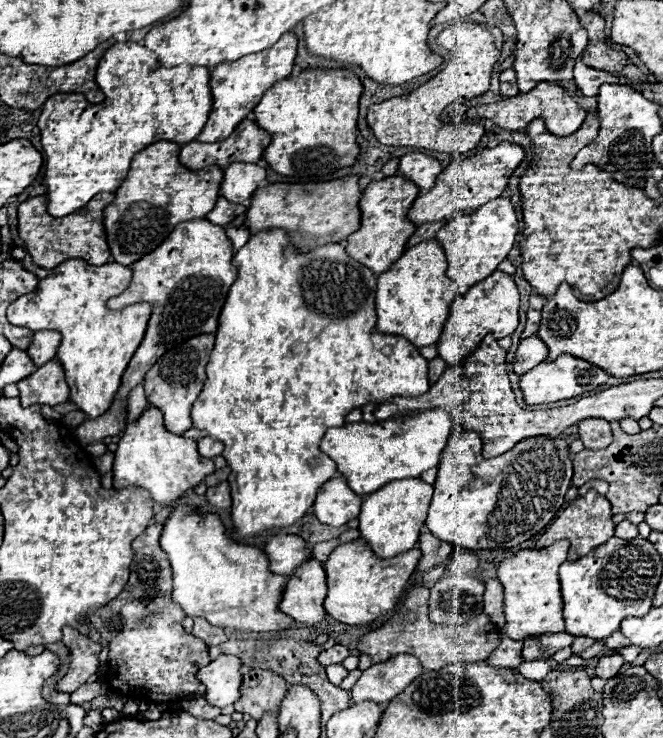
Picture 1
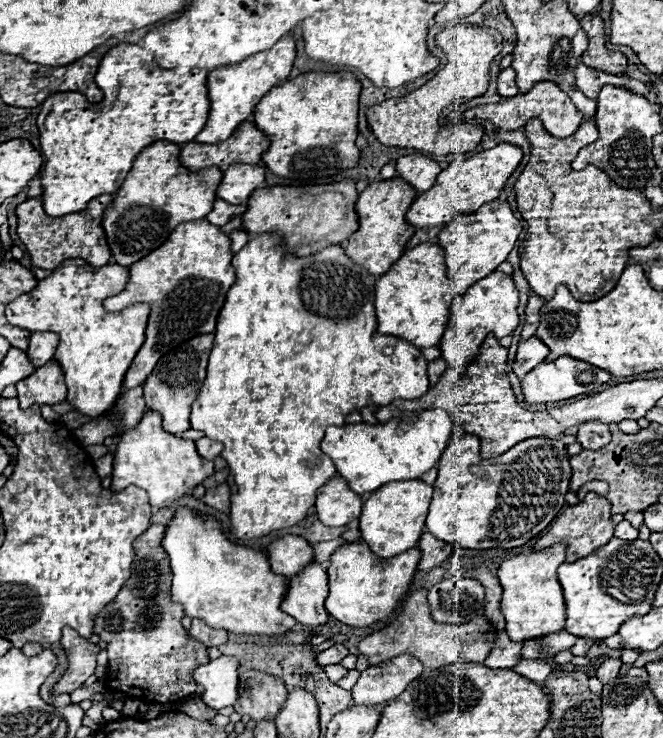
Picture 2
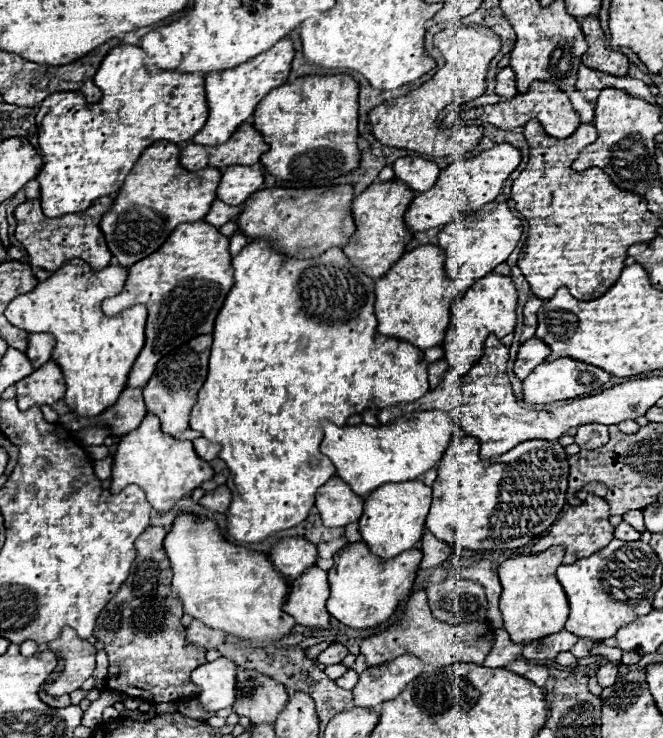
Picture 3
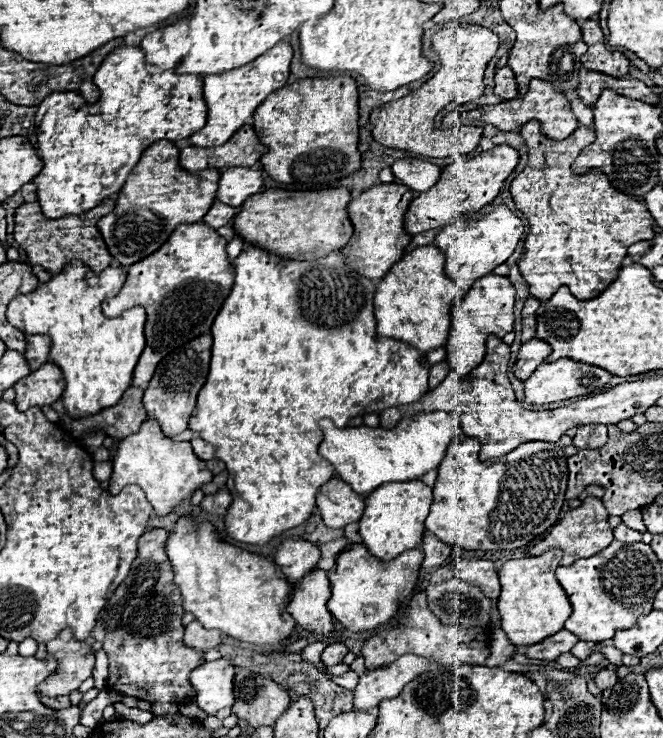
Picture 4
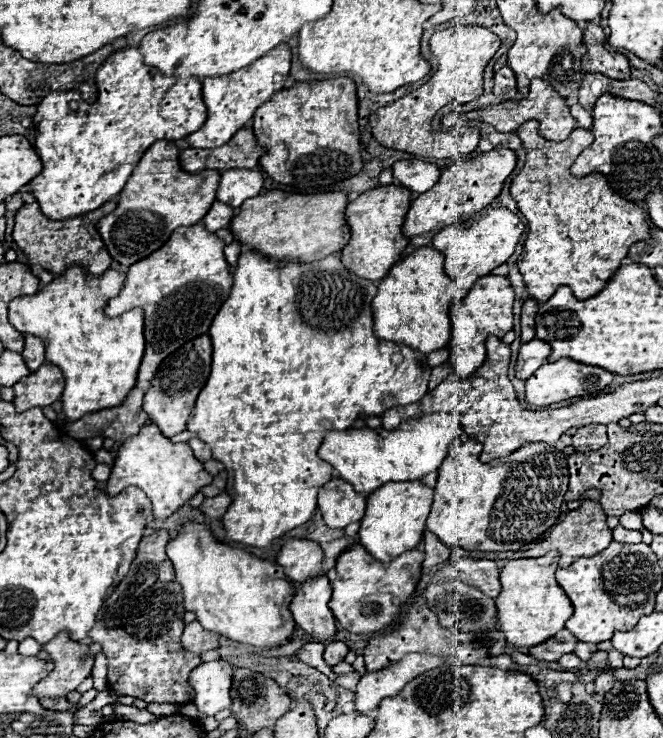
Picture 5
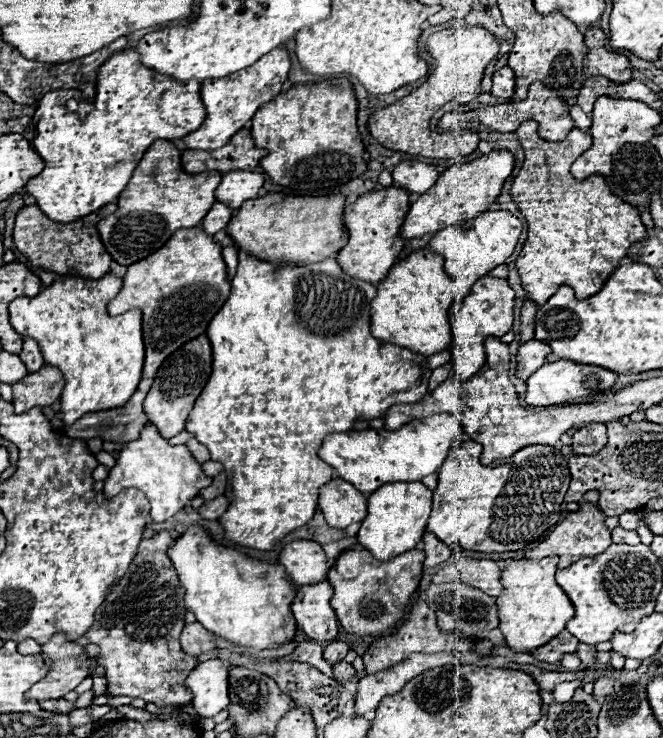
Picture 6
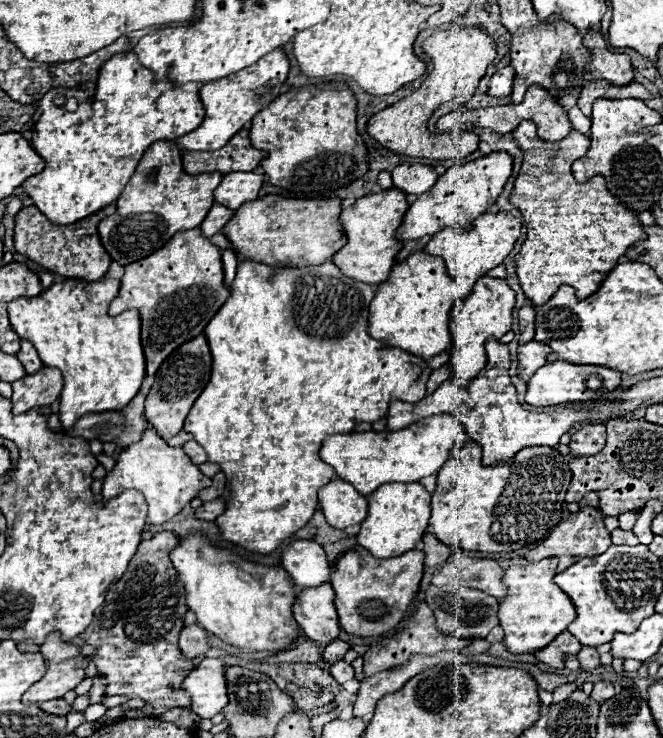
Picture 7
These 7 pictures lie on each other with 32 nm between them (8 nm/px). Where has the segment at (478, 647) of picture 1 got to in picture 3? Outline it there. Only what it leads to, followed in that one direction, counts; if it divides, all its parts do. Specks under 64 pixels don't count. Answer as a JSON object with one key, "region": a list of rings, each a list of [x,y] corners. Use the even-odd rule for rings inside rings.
{"region":[[[412,592],[402,616],[386,630],[368,636],[360,644],[360,652],[366,656],[368,666],[380,666],[402,654],[414,654],[422,658],[428,666],[452,666],[456,662],[482,664],[494,644],[494,628],[490,622],[470,622],[470,626],[446,626],[430,614],[426,592]]]}

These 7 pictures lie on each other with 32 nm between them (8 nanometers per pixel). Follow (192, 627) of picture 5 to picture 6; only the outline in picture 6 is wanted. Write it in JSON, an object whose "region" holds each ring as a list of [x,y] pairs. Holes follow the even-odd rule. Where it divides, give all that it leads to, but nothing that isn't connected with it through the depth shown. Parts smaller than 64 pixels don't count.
{"region":[[[192,622],[192,624],[184,626],[182,636],[180,636],[180,644],[182,644],[184,652],[188,652],[192,656],[200,656],[202,652],[216,648],[214,638],[216,638],[216,634],[208,632],[198,622]]]}

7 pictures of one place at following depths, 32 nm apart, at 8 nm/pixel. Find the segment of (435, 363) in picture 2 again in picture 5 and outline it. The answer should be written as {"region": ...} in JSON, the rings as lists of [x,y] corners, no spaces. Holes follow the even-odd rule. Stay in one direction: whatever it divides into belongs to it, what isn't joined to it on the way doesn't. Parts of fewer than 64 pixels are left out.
{"region":[[[440,364],[436,368],[432,368],[432,376],[430,376],[430,390],[434,390],[444,378],[450,376],[450,364]]]}

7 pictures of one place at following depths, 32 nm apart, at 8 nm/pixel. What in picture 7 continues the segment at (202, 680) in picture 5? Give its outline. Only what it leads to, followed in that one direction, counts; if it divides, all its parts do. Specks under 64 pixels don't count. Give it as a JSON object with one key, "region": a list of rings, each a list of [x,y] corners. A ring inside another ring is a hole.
{"region":[[[206,658],[182,682],[182,688],[192,696],[192,710],[200,718],[216,716],[228,702],[226,664],[218,658]]]}

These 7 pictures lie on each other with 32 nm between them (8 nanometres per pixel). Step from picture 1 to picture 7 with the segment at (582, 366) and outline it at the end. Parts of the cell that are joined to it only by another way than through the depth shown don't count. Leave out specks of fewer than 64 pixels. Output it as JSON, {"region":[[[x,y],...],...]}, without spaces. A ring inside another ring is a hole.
{"region":[[[550,362],[536,370],[536,374],[528,380],[526,402],[532,406],[554,406],[564,402],[588,402],[600,400],[602,396],[614,392],[620,384],[620,372],[602,368],[602,366],[586,366],[586,364],[572,364],[572,362]]]}

